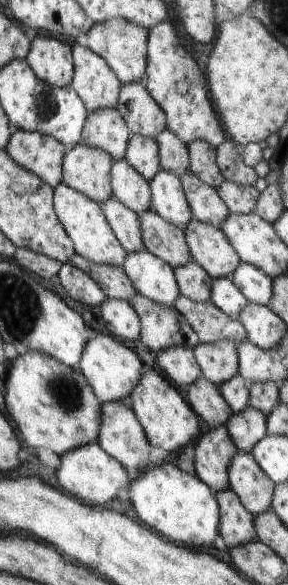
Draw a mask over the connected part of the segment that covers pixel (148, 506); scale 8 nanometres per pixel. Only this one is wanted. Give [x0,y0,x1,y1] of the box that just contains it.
[130,463,220,549]

